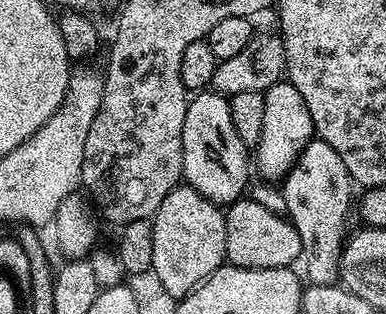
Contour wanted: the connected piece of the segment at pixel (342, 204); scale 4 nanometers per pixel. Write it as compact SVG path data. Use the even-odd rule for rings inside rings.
M317 137L304 145L293 167L281 180L280 190L287 202L285 214L296 233L300 233L301 262L306 263L305 278L310 278L311 284L334 283L338 279L338 258L347 234L346 214L352 211L350 187L352 180L344 161L340 161L332 145Z

